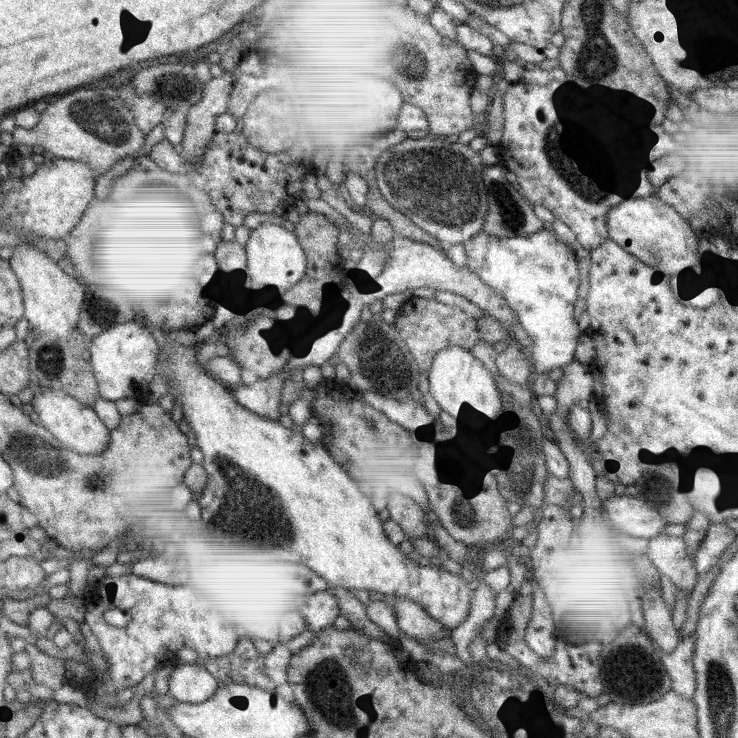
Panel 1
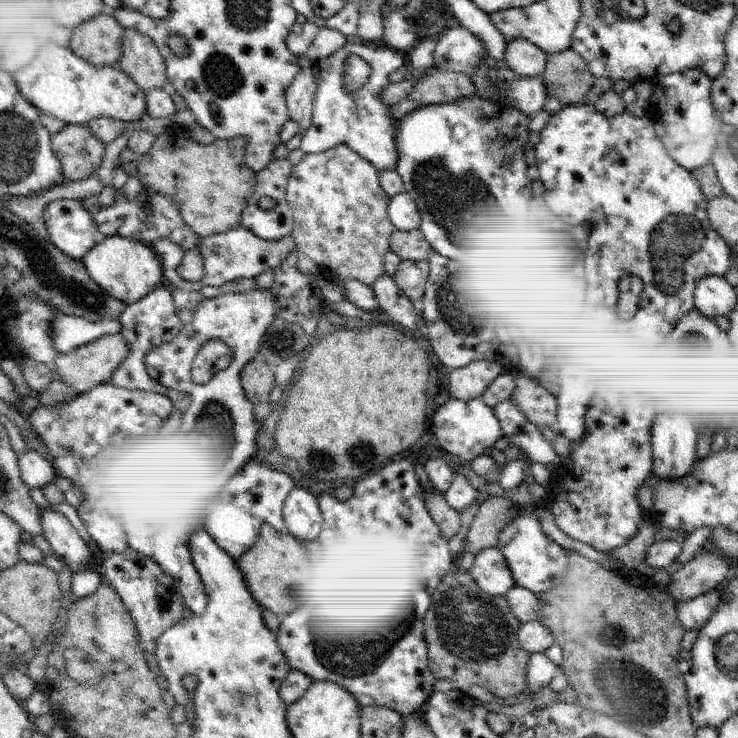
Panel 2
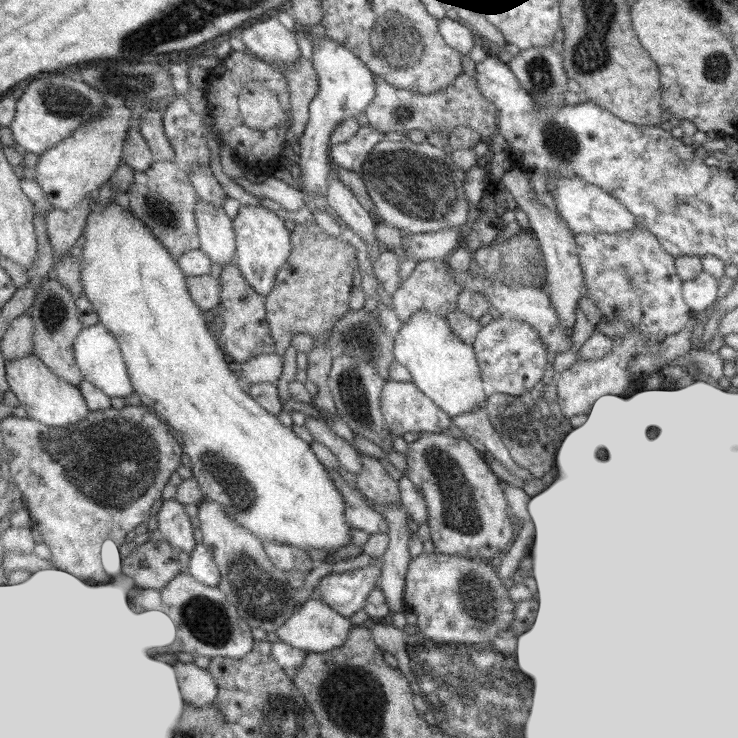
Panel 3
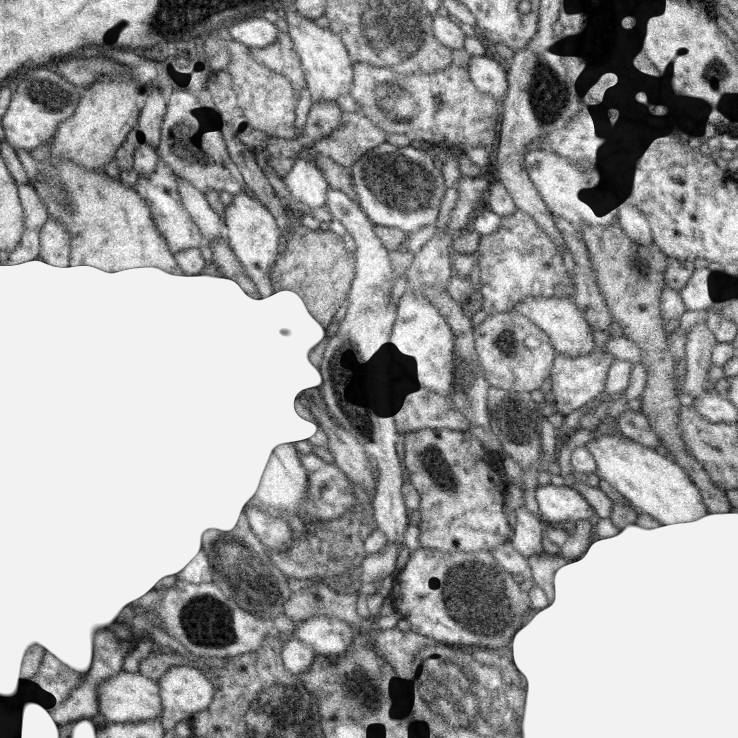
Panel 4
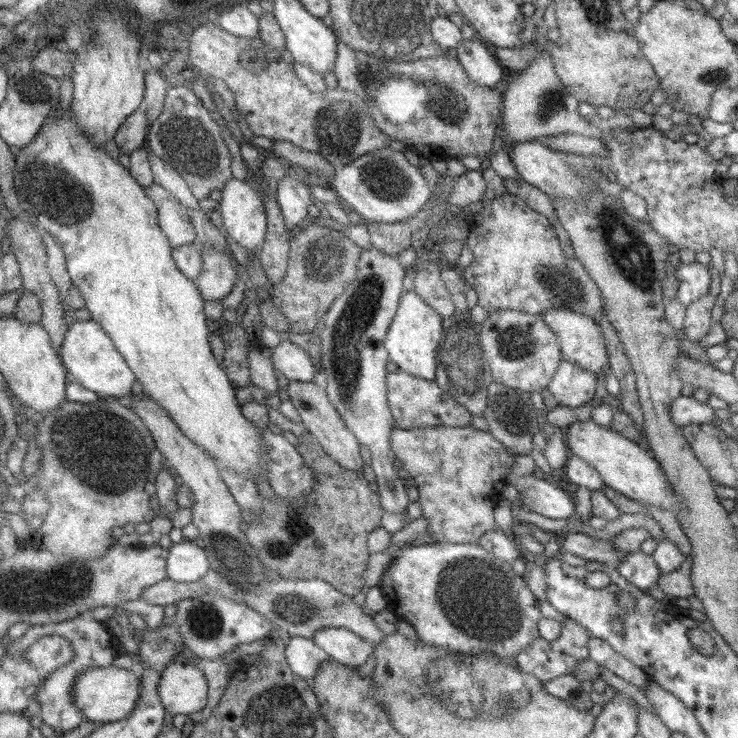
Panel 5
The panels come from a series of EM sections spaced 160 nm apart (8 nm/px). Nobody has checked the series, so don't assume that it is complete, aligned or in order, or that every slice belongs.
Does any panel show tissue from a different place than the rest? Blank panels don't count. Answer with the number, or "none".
2

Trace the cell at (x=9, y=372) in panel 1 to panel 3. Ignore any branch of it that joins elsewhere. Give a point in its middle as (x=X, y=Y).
(x=17, y=341)

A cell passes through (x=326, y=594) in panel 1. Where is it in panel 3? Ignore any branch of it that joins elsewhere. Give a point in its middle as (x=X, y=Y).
(x=347, y=592)

